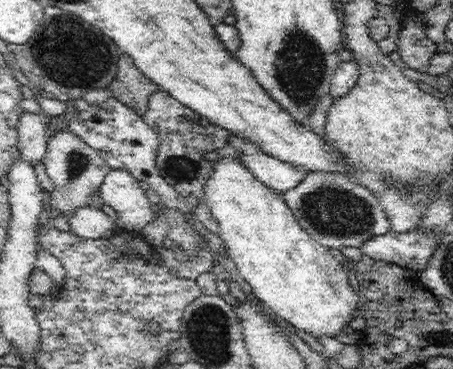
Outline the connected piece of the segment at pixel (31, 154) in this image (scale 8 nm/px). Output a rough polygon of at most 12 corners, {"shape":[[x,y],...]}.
{"shape":[[23,113],[17,147],[35,167],[47,155],[47,114]]}

